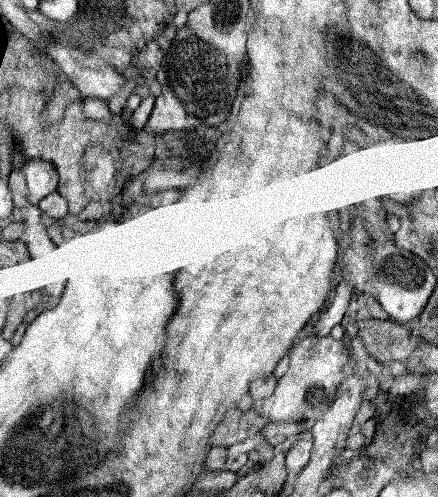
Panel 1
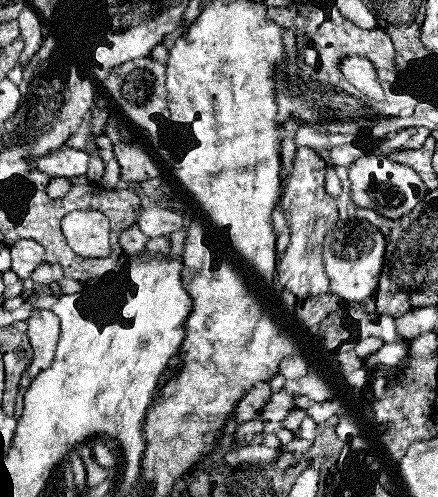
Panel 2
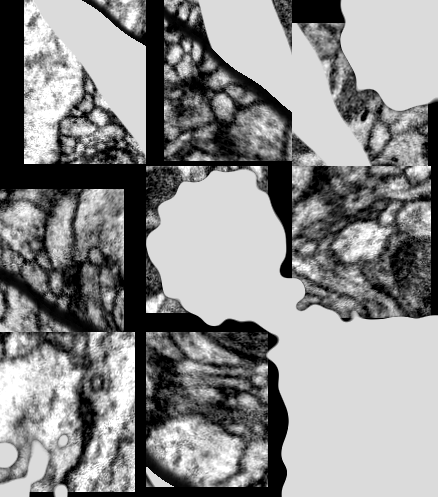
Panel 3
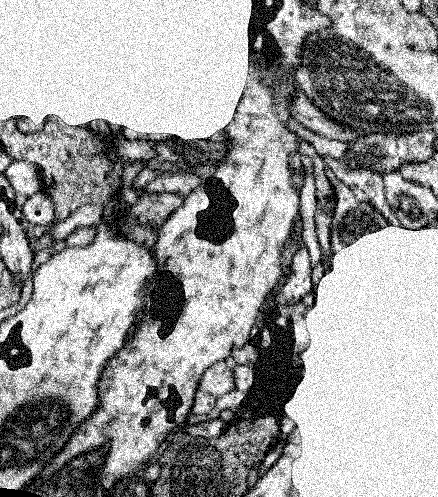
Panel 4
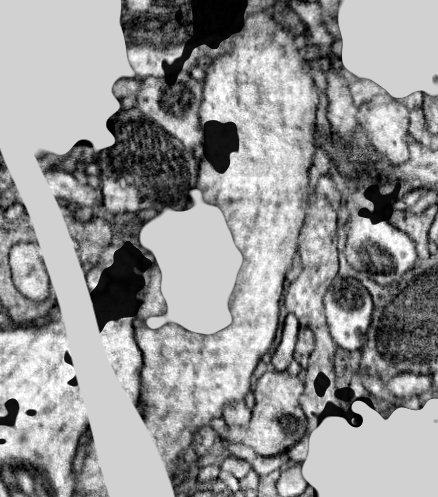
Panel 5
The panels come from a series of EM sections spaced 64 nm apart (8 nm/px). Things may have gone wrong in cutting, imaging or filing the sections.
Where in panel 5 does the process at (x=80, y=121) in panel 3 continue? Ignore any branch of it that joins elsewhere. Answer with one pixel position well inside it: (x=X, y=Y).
(x=203, y=440)

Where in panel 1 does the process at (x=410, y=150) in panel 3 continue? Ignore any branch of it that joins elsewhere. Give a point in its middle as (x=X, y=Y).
(x=227, y=17)

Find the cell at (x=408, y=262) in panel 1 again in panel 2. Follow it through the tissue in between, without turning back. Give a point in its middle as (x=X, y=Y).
(x=356, y=252)

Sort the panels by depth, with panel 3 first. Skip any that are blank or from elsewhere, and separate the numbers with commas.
3, 4, 1, 2, 5

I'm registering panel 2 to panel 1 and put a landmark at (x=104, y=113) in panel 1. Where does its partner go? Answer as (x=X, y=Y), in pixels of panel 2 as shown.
(x=71, y=187)

